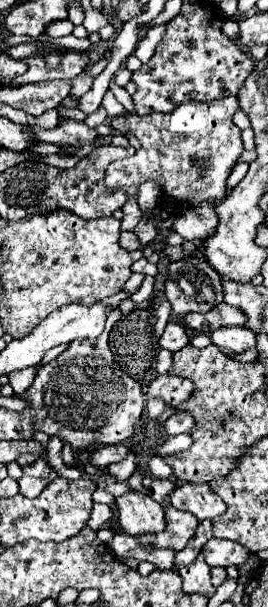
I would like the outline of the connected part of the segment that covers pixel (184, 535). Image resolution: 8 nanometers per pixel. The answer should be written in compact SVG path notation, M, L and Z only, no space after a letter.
M169 503L163 505L165 511L165 529L161 533L151 533L151 535L137 535L135 539L147 547L155 547L155 549L173 549L175 553L181 551L187 541L195 535L195 529L199 525L199 521L195 519L195 515L187 513L187 511L179 511L175 507L171 507Z

